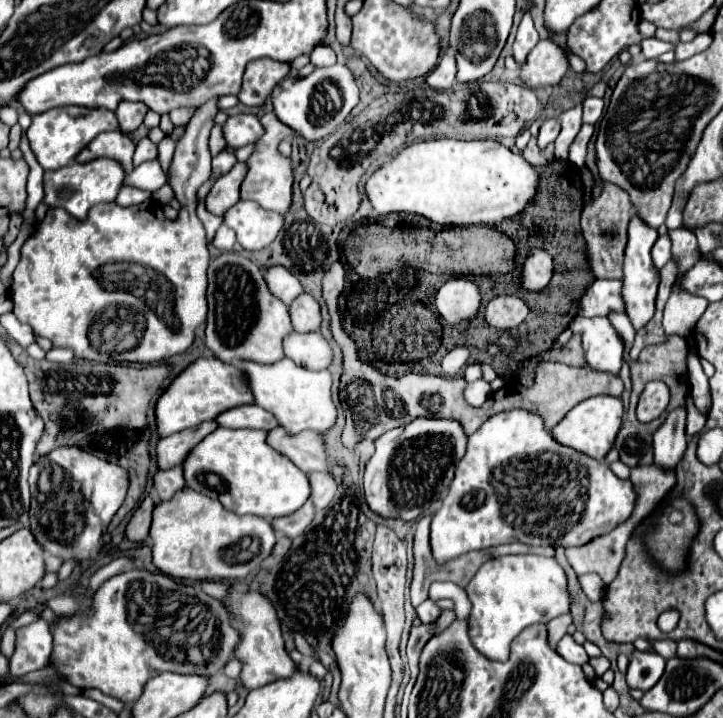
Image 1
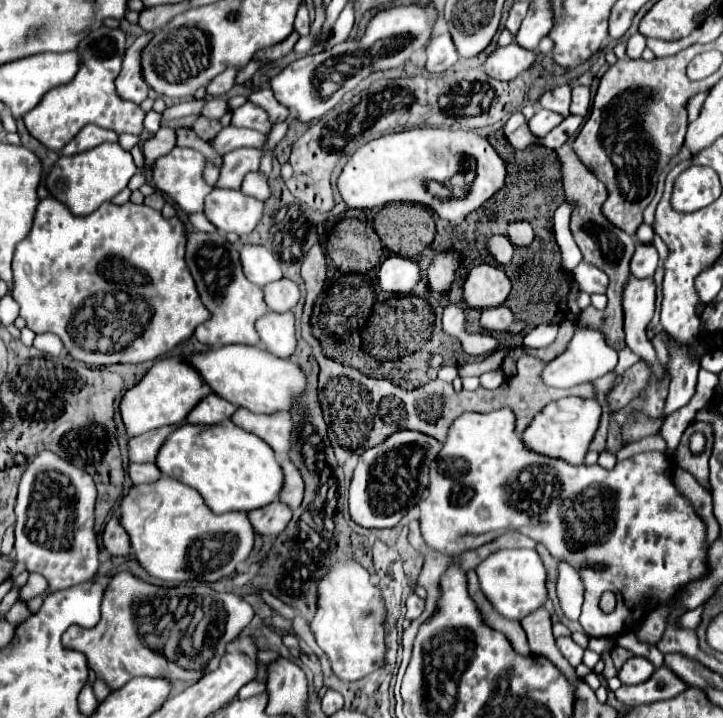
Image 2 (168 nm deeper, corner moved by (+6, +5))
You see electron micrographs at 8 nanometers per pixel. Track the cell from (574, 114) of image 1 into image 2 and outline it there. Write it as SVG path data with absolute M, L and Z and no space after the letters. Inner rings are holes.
M557 86L549 92L545 92L545 96L541 98L541 108L547 108L551 112L557 112L561 114L563 118L567 118L571 112L569 112L569 106L571 106L571 88L569 86Z

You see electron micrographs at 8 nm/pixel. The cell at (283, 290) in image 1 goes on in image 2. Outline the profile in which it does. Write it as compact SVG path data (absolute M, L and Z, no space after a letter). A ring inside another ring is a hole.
M245 244L241 248L241 262L243 262L245 276L261 288L283 278L279 260L265 246Z

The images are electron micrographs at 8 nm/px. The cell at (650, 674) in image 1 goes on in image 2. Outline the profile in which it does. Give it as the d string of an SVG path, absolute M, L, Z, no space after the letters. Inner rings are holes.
M631 656L619 670L619 680L623 684L641 684L655 672L655 666L643 656Z

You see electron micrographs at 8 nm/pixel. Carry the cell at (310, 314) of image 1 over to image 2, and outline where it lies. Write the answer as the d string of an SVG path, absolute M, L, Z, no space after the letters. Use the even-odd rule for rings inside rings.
M283 278L281 282L273 282L271 286L265 286L263 292L265 292L265 302L269 310L279 312L279 314L291 312L301 298L299 286L287 278Z

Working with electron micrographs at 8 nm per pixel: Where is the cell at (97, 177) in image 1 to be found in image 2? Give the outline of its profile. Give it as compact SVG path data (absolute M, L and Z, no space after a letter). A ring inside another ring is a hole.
M105 142L85 154L61 156L51 168L49 176L45 178L45 186L49 194L59 202L63 202L73 214L85 216L95 212L103 202L117 196L127 186L133 174L135 174L135 162L131 152L123 150L119 144Z

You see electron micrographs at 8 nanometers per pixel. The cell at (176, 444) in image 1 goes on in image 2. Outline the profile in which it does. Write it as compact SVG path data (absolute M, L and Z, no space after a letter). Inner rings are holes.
M163 426L131 438L129 440L131 462L155 462L161 446L165 444L165 440L171 436L173 430L177 430L177 426Z

